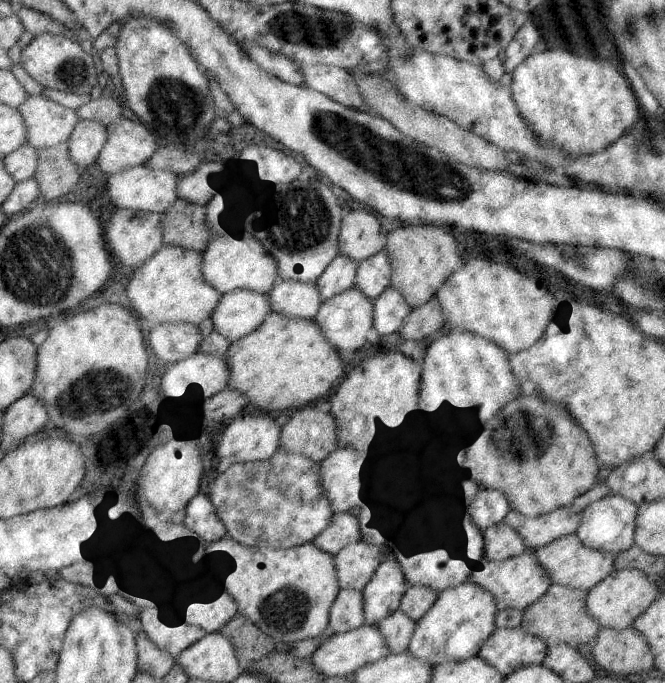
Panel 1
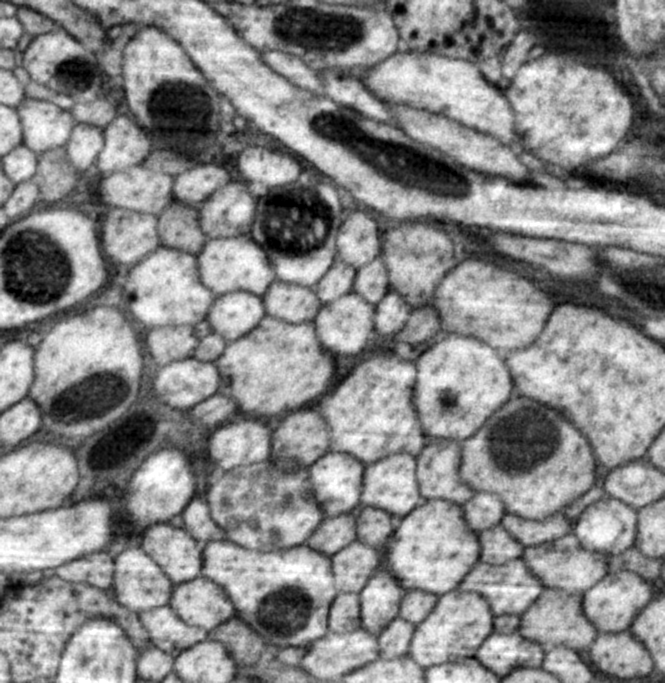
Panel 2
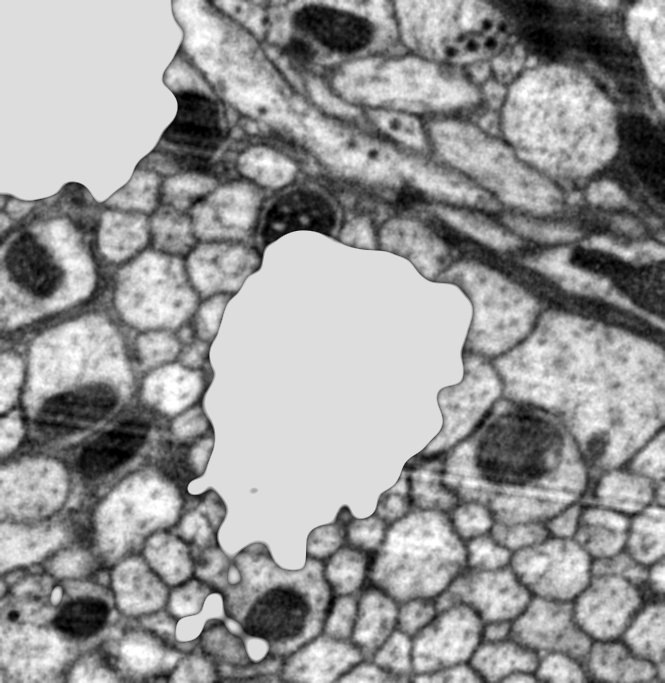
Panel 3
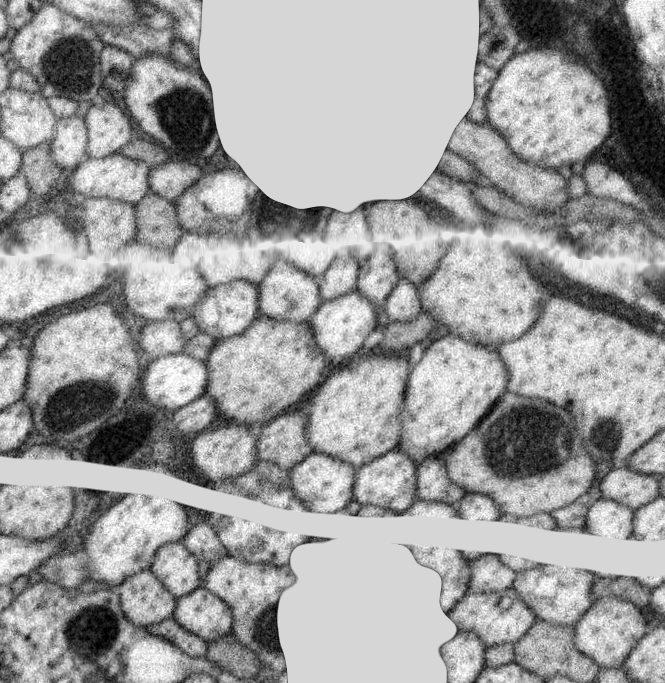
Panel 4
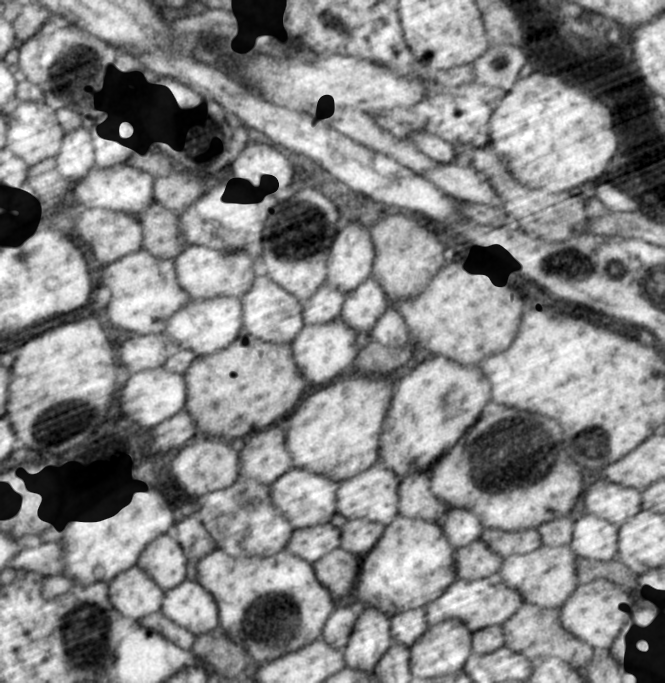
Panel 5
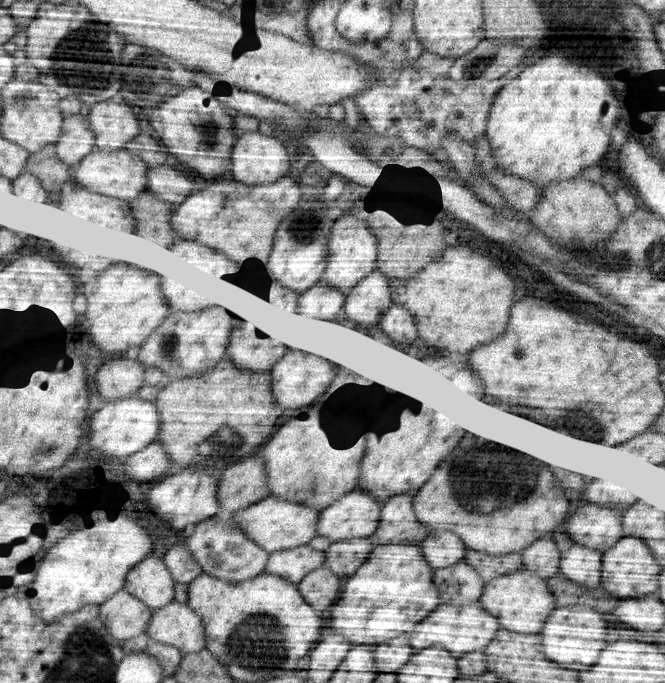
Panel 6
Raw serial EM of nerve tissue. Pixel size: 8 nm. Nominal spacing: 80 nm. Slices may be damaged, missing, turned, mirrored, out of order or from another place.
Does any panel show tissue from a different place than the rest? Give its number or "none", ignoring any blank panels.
none

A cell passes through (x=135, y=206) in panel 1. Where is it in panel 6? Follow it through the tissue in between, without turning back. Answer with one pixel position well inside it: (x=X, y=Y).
(x=119, y=175)

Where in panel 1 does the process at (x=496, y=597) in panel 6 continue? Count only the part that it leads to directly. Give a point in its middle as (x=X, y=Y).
(x=568, y=562)

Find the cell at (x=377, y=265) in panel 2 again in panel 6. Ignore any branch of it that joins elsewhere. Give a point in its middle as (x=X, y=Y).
(x=365, y=304)

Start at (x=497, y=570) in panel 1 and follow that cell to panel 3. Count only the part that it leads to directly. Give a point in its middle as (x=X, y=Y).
(x=496, y=595)

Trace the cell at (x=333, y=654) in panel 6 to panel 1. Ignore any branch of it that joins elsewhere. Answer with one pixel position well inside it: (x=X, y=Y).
(x=346, y=613)

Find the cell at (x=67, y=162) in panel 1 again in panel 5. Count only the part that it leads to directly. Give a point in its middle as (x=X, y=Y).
(x=51, y=186)

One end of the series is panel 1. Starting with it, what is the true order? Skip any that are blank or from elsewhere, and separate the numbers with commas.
1, 2, 3, 4, 5, 6

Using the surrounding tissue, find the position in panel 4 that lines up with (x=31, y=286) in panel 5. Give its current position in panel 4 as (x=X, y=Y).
(x=42, y=274)

